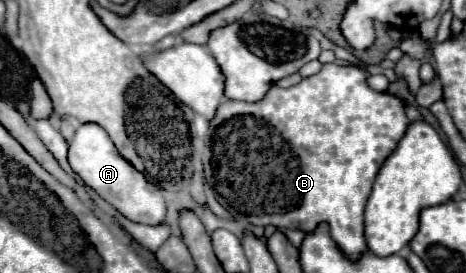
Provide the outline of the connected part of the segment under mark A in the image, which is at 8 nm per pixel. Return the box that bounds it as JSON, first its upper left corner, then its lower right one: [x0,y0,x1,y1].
[69,123,165,225]

